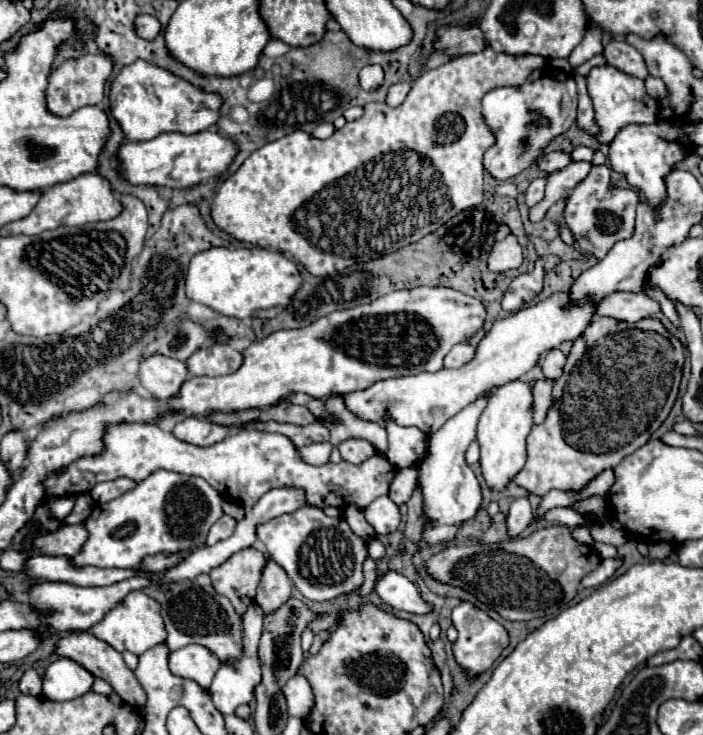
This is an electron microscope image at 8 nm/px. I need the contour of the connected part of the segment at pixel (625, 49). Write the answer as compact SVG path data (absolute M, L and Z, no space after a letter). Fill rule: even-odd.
M611 40L605 46L603 56L605 56L607 64L619 68L621 72L625 72L629 76L635 76L635 78L641 78L641 80L645 80L649 76L643 56L631 44L627 44L627 42Z

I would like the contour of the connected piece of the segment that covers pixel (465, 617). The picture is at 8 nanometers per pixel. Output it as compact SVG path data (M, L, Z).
M461 602L453 610L451 618L453 618L453 624L455 624L457 632L459 632L459 638L453 644L453 656L455 656L457 664L461 666L461 670L467 672L469 678L477 678L481 672L485 672L485 670L489 670L493 666L493 662L495 662L493 648L495 650L507 648L509 634L507 634L507 630L499 622L495 622L493 618L489 618L483 610L479 610L471 602Z

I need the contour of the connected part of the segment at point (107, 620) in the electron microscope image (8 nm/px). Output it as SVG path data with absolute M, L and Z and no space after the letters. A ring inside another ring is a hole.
M141 590L129 592L115 608L111 608L111 612L107 612L107 616L99 624L95 624L91 628L91 632L99 640L105 640L107 644L111 644L115 650L119 650L119 652L129 650L133 654L143 654L145 650L165 642L165 638L167 638L165 624L161 618L161 606L153 598L143 594Z

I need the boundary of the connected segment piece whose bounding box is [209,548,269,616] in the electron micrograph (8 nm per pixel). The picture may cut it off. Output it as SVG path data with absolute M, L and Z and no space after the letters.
M245 548L211 570L209 576L213 588L231 600L239 616L243 616L243 612L247 612L247 608L253 604L255 590L267 560L269 556L265 552L257 548Z

